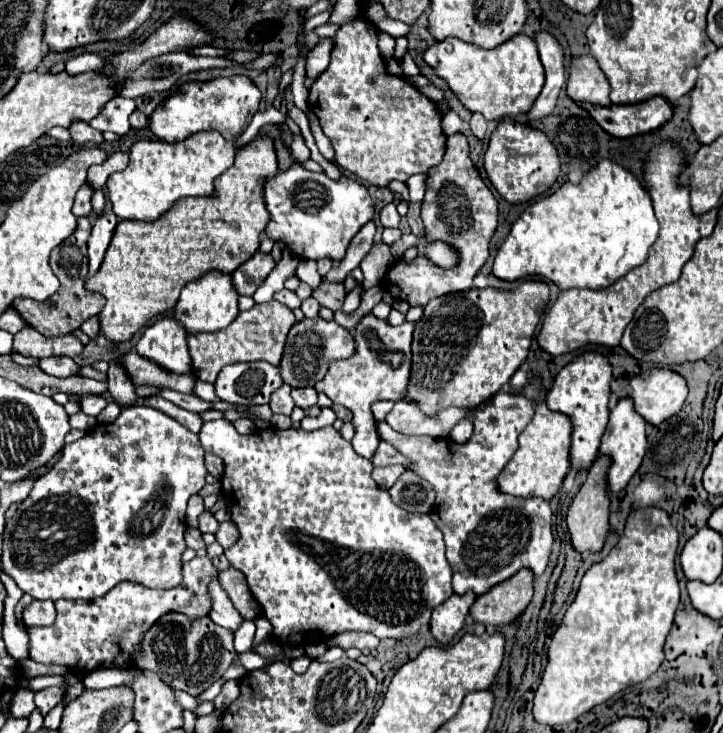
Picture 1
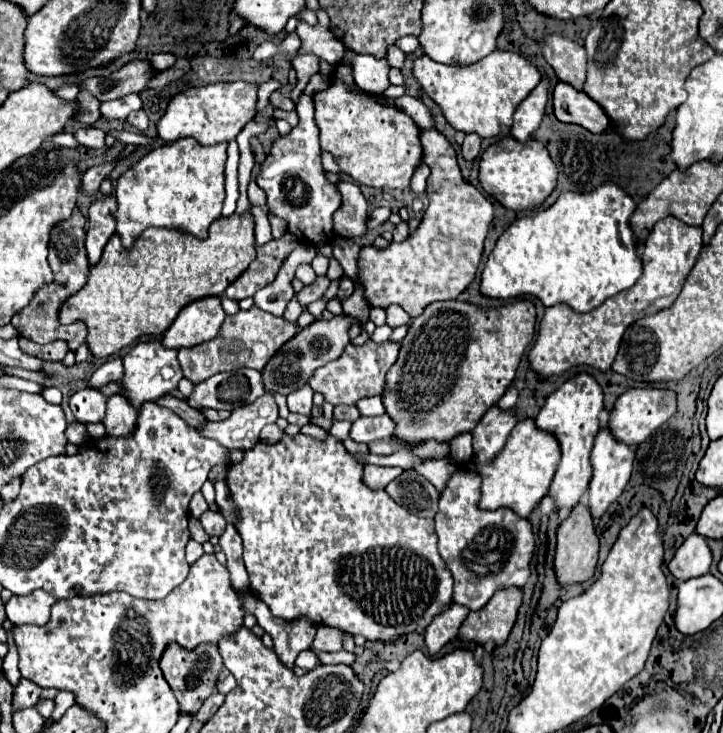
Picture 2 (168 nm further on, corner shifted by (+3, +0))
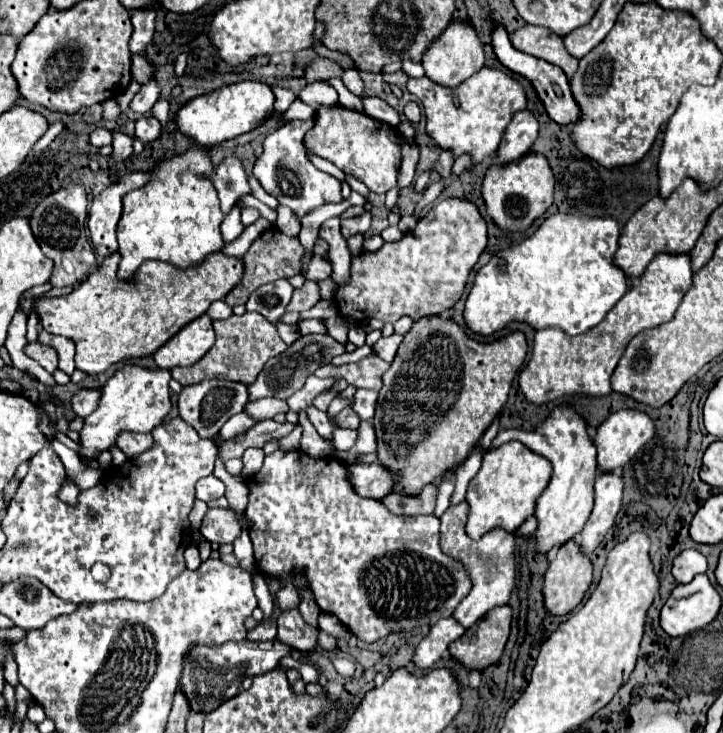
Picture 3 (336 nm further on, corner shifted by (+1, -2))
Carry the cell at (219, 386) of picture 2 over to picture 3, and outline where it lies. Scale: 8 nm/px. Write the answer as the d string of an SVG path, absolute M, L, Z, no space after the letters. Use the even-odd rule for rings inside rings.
M202 381L198 385L184 387L178 395L178 417L192 425L202 439L214 439L220 427L236 413L240 413L248 403L248 387L234 381Z

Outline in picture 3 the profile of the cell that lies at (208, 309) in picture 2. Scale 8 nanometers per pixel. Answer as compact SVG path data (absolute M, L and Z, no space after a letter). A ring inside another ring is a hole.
M202 315L188 323L184 329L178 331L170 341L166 341L156 353L154 361L158 369L172 369L172 367L188 367L194 365L208 349L214 345L214 329L212 319Z

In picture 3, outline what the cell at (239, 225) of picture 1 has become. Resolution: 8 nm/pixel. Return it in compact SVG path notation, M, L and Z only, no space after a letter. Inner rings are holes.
M118 253L106 257L100 269L90 273L90 277L68 295L42 295L34 301L40 325L52 335L74 341L76 369L88 375L104 373L110 365L124 359L152 355L184 325L204 315L214 301L224 299L242 279L242 261L222 253L214 253L206 257L202 265L182 273L168 263L144 263L132 281L120 281L116 277L118 259Z

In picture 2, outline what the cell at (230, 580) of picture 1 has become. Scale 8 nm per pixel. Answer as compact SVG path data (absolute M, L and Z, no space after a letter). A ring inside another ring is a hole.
M250 589L240 591L240 597L244 599L244 613L250 613L258 619L260 627L274 639L276 647L274 651L278 659L292 669L296 655L304 649L310 649L316 635L316 625L310 625L308 619L296 619L296 621L274 619L270 609L264 603L260 603Z

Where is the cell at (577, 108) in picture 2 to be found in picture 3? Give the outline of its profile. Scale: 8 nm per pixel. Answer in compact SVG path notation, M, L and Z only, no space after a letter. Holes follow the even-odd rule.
M494 19L494 25L492 25L492 47L494 47L494 53L496 53L498 61L506 69L510 69L512 73L516 73L516 75L520 75L520 77L524 77L524 79L528 79L532 83L534 91L538 93L538 97L540 97L540 101L542 101L542 105L544 105L544 109L546 109L546 113L550 115L552 121L556 121L560 125L572 125L574 121L580 119L580 109L578 109L578 105L576 105L576 101L574 101L574 97L570 93L568 77L562 73L562 69L558 69L556 65L550 65L550 63L546 63L542 59L530 57L530 55L518 51L518 49L514 49L510 39L508 39L506 29L496 19Z

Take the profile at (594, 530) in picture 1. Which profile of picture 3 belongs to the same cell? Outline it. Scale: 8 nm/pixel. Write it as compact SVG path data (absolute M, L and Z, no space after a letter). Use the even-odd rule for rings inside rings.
M574 541L558 549L556 559L544 573L544 609L550 615L568 615L592 583L592 563Z

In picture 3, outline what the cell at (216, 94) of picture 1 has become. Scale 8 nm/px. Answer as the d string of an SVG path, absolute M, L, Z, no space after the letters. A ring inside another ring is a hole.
M238 81L214 89L212 93L194 97L176 115L178 129L198 141L200 145L214 145L226 139L234 139L262 125L274 113L274 93L266 83L260 81Z

